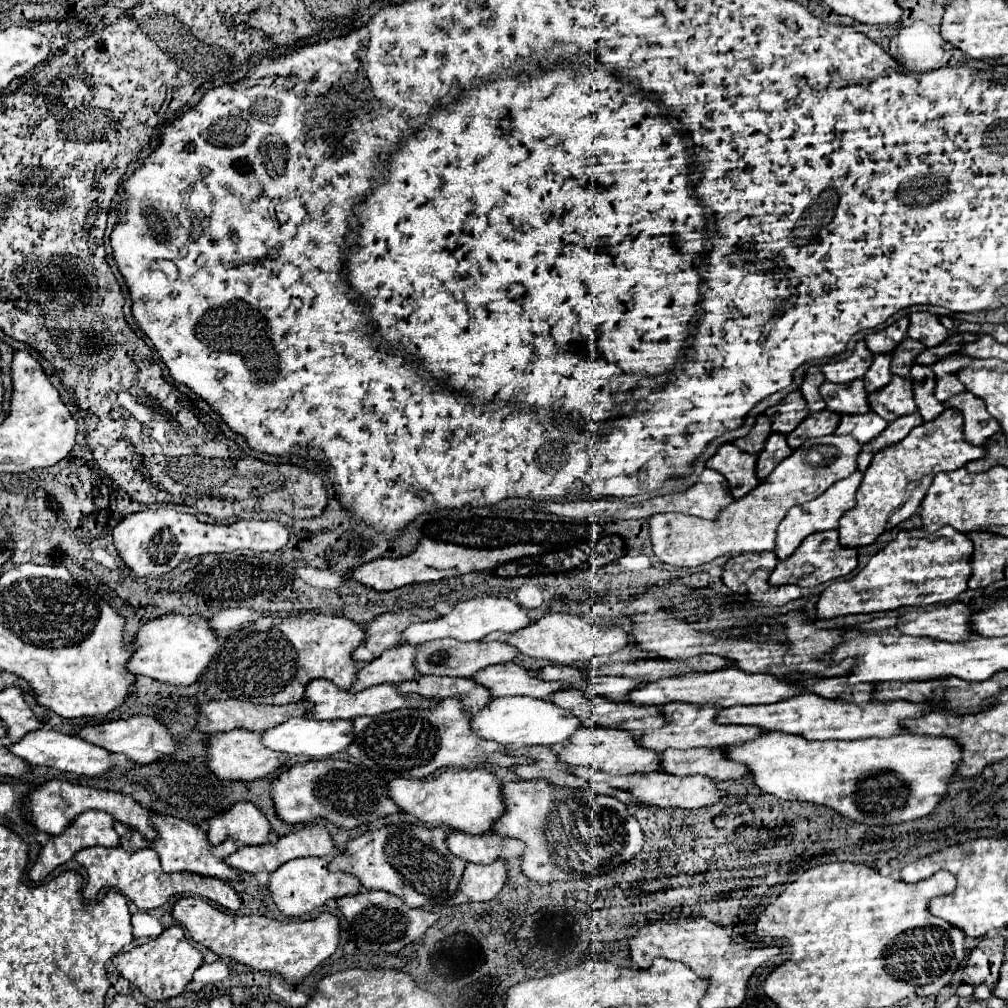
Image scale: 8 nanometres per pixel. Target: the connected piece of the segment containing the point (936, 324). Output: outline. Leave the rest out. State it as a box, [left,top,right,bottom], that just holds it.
[908,312,948,348]

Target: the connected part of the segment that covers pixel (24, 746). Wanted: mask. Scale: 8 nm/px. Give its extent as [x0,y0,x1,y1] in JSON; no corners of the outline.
[8,730,114,776]

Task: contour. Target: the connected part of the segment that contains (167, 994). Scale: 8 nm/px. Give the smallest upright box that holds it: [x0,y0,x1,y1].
[112,926,204,1000]

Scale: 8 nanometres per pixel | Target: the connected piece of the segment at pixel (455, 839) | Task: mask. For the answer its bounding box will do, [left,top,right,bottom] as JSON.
[448,830,522,864]

